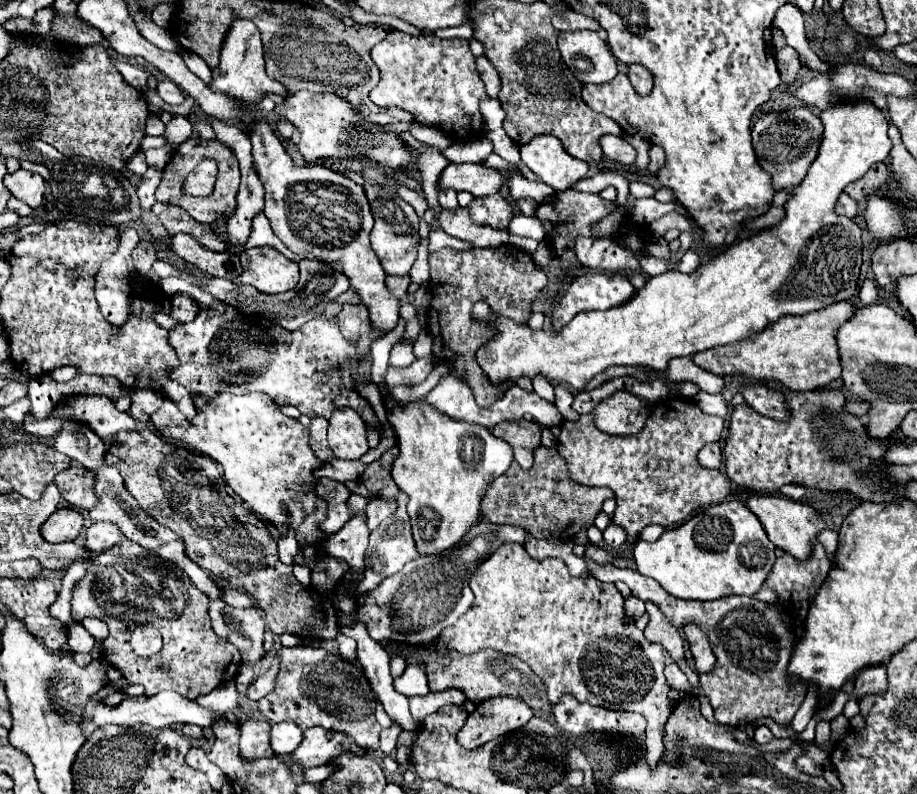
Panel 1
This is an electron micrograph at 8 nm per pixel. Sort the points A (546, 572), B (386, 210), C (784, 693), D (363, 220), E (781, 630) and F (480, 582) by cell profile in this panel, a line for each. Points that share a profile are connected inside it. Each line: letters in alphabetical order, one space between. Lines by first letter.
A F
B
C E
D

